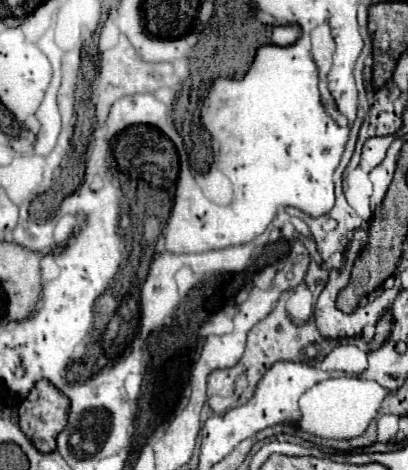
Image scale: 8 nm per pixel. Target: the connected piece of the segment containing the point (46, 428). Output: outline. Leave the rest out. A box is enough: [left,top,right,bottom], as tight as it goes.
[18,380,70,452]

